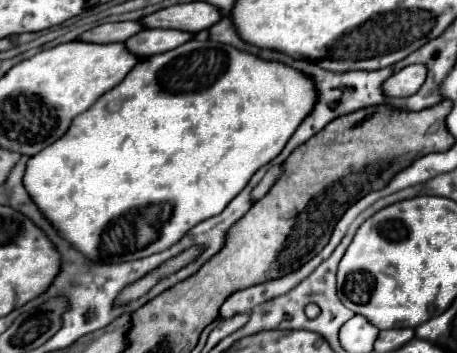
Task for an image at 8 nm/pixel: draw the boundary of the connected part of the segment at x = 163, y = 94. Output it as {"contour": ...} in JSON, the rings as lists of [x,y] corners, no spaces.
{"contour":[[[191,40],[171,52],[159,54],[159,56],[149,56],[143,58],[129,74],[127,78],[103,94],[87,112],[79,114],[73,120],[73,126],[65,132],[63,138],[59,138],[53,146],[47,146],[41,150],[41,154],[35,154],[27,162],[27,174],[23,178],[23,184],[39,210],[55,224],[55,228],[79,250],[83,252],[89,260],[97,262],[127,262],[127,260],[139,260],[147,258],[155,252],[161,252],[169,246],[173,246],[177,240],[183,238],[193,226],[199,222],[217,216],[231,198],[247,186],[249,178],[265,164],[269,164],[273,158],[281,154],[285,148],[287,140],[293,136],[293,130],[309,116],[317,102],[317,88],[315,80],[291,66],[285,66],[281,62],[271,62],[263,60],[259,56],[253,56],[249,52],[241,52],[229,44],[213,42],[213,40]]]}

